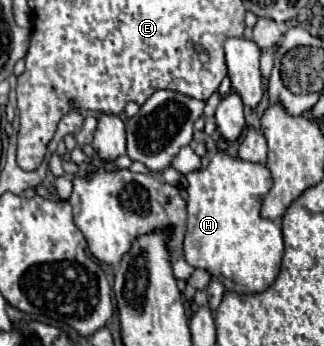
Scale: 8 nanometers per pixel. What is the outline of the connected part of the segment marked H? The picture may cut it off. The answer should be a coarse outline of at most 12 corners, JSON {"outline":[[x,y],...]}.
{"outline":[[218,151],[188,179],[186,261],[266,291],[284,253],[266,165]]}

